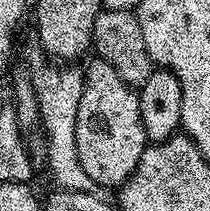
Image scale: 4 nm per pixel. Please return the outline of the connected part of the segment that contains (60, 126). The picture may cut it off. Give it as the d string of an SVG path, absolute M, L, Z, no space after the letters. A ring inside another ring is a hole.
M76 67L44 68L39 73L32 73L31 79L36 86L36 98L40 100L40 125L44 129L44 137L48 140L48 169L57 181L60 189L69 189L79 193L91 193L94 186L90 175L78 163L78 147L74 143L74 123L78 115L78 102L82 99L82 87L76 81L84 81L84 74Z

